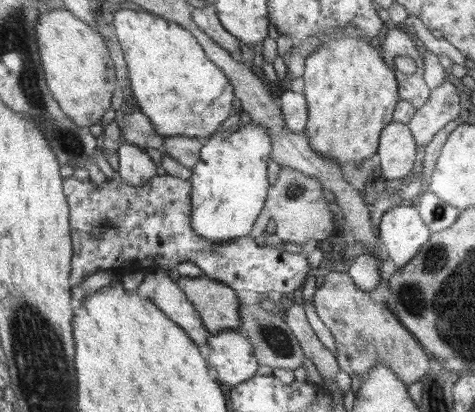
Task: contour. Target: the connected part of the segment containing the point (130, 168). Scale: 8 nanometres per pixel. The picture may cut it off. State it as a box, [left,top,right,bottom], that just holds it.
[116,141,157,186]

